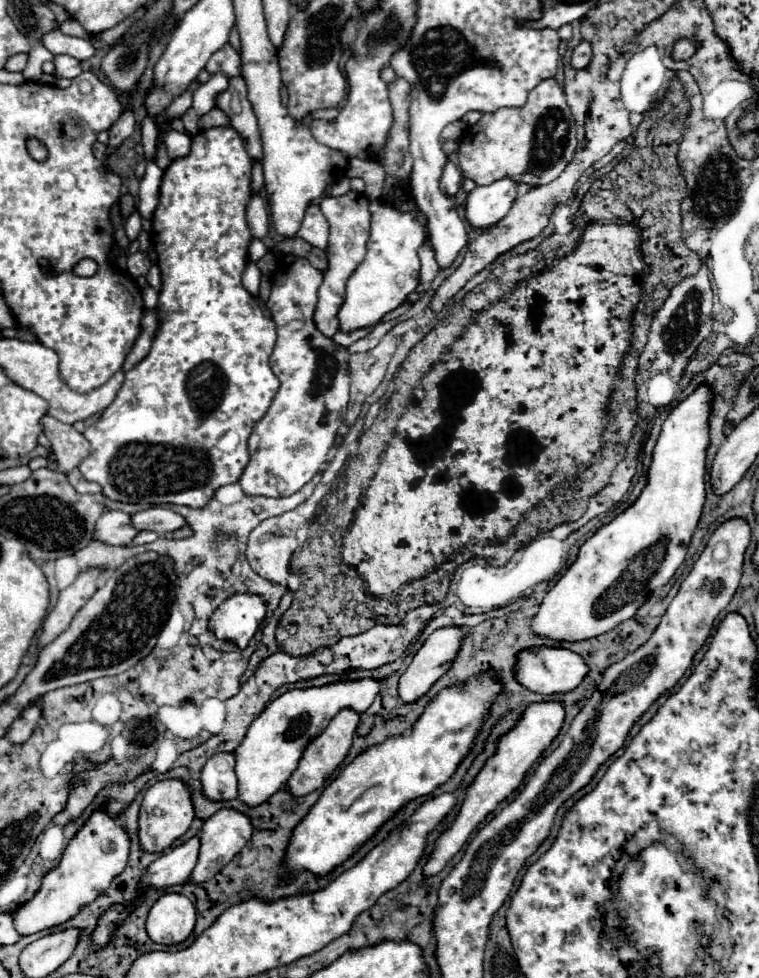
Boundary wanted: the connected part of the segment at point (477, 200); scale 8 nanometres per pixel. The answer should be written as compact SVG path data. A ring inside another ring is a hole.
M509 176L495 180L487 186L477 186L467 196L467 218L473 228L495 226L513 206L519 184Z

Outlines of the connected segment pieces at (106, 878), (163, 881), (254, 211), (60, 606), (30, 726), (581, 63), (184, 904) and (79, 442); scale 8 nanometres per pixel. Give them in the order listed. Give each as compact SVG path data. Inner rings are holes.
M95 812L81 828L81 832L69 842L59 866L43 878L43 886L33 896L33 900L25 902L19 910L15 910L13 924L19 936L29 936L49 930L53 926L61 926L77 916L83 906L101 896L109 888L113 878L123 872L127 864L127 854L129 836L125 836L119 820L111 820L105 812Z
M195 836L183 846L171 848L169 852L159 856L141 876L139 890L141 892L147 892L151 888L163 890L163 888L187 882L191 870L197 864L197 856L199 856L199 838Z
M253 194L246 208L246 219L253 236L263 239L269 232L269 212L267 202L260 194Z
M89 568L81 572L73 580L73 584L61 590L55 608L49 612L49 616L43 622L43 634L39 638L39 646L53 642L61 632L65 632L65 628L69 628L77 610L95 594L97 582L103 574L105 574L105 568Z
M33 704L33 706L25 708L25 710L21 712L21 716L9 726L5 738L7 738L9 742L13 742L13 744L25 742L25 740L33 734L33 730L37 728L37 722L39 722L39 720L41 720L41 706L39 706L39 704Z
M583 40L583 42L573 50L573 56L571 56L573 68L587 68L589 62L591 62L591 52L593 52L591 42L585 42L585 40Z
M163 894L151 908L147 932L157 944L179 944L189 938L195 926L195 908L181 894Z
M45 416L41 422L63 474L77 468L89 456L89 442L71 424L63 424L53 416Z

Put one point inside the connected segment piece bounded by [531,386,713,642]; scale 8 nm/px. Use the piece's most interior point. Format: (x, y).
(616, 570)

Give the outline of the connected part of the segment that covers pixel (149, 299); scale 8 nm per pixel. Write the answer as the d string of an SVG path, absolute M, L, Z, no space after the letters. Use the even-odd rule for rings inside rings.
M147 286L142 289L142 298L144 302L144 307L146 309L153 309L157 305L159 293L151 286Z

